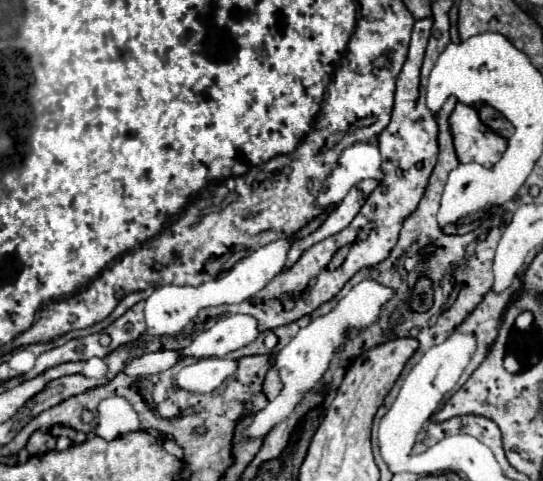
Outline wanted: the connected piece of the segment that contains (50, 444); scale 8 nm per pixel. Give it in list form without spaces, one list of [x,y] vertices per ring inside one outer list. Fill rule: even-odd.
[[[36,430],[32,436],[30,436],[30,440],[28,440],[28,444],[26,444],[26,450],[30,452],[30,454],[42,454],[42,452],[46,452],[46,450],[54,450],[56,448],[56,436],[52,436],[50,432],[42,432],[42,430]]]

